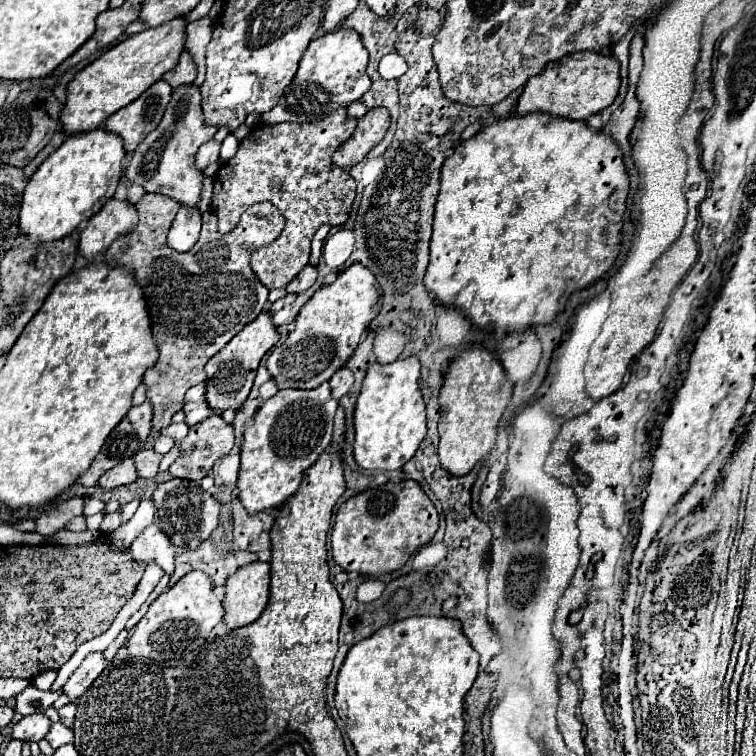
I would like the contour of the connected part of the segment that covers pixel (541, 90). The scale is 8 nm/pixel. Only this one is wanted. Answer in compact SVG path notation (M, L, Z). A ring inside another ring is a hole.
M593 51L573 53L569 57L563 57L559 63L549 63L541 75L535 75L525 83L523 93L517 101L515 115L523 117L533 111L541 111L573 121L585 121L587 117L607 109L615 101L617 91L619 63L613 57Z

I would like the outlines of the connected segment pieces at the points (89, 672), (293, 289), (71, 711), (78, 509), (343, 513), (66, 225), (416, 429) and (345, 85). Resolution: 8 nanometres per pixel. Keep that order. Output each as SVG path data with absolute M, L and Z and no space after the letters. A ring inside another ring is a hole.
M91 653L83 659L83 663L79 665L79 669L69 677L69 681L63 687L63 693L71 699L77 701L83 691L101 675L101 671L105 669L105 659L101 653Z
M307 265L297 273L297 279L293 279L285 289L289 293L301 293L305 289L309 289L317 279L317 267L315 265Z
M69 703L69 705L65 705L63 709L59 709L59 721L65 725L65 727L73 727L73 719L75 719L75 703Z
M73 497L67 499L63 503L51 505L47 511L43 511L37 517L37 533L45 535L45 537L53 537L59 531L67 529L67 523L83 513L83 499L81 497Z
M387 481L381 487L367 489L349 501L345 501L337 515L335 515L335 525L331 531L331 549L333 549L333 561L343 569L343 571L355 571L365 577L379 577L391 571L397 571L405 565L405 561L425 543L433 539L439 527L439 513L433 507L431 499L427 493L421 489L417 481Z
M105 127L69 135L31 177L19 213L21 231L33 241L55 241L73 233L115 193L123 175L123 139Z
M417 357L389 365L373 363L367 369L355 407L355 463L363 469L399 469L415 455L425 433L425 403L419 391Z
M337 29L313 39L299 61L299 71L289 87L283 91L279 103L263 113L261 125L269 127L275 123L315 123L331 115L339 107L359 101L369 89L371 79L365 73L367 69L367 49L361 43L361 37L353 29Z

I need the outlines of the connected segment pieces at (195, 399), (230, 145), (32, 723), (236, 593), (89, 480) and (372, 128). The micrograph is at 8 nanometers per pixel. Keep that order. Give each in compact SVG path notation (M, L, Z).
M199 383L187 391L183 411L185 411L185 423L189 427L193 427L195 423L201 423L203 419L213 415L213 409L209 407L209 403L205 399L205 383Z
M230 133L222 142L219 156L220 160L227 162L229 159L231 159L236 154L238 146L238 139L232 133Z
M33 713L19 719L13 727L13 739L19 741L39 741L47 735L51 727L51 719L45 713Z
M255 561L239 567L225 583L227 593L223 599L229 629L253 623L265 609L269 599L269 563Z
M125 417L109 435L109 439L105 441L101 453L97 455L97 459L93 461L93 467L81 475L79 483L85 485L85 487L93 487L99 477L113 469L115 465L119 465L123 459L127 457L135 457L137 451L141 451L141 443L139 443L139 437L135 435L129 419Z
M385 107L369 109L359 121L353 135L333 153L337 167L357 165L385 135L389 127L389 111Z

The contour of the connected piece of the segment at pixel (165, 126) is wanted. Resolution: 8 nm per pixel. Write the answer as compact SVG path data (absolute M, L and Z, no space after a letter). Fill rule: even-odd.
M195 83L179 85L173 89L171 101L163 113L157 131L151 131L133 151L133 157L125 169L125 177L131 183L141 185L145 191L167 195L181 205L197 207L197 199L201 199L201 183L203 175L193 167L193 155L197 147L217 133L217 127L203 127L203 111L201 111L201 91Z

